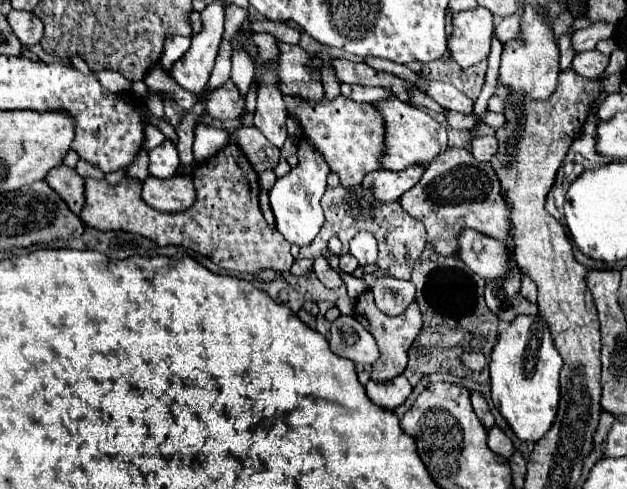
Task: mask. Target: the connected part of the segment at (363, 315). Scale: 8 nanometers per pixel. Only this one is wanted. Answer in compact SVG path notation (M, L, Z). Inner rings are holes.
M364 292L358 298L358 302L356 302L354 316L356 316L356 320L360 320L364 324L366 330L370 328L370 334L376 338L378 348L380 348L380 358L372 364L370 378L372 380L378 380L378 382L386 382L386 380L392 380L394 376L402 374L404 368L406 368L406 362L408 362L408 348L412 346L412 342L416 340L416 336L422 330L422 316L420 316L420 310L418 310L416 302L412 302L406 308L406 312L400 314L400 316L386 316L384 312L380 312L376 308L374 298L372 298L372 292Z

